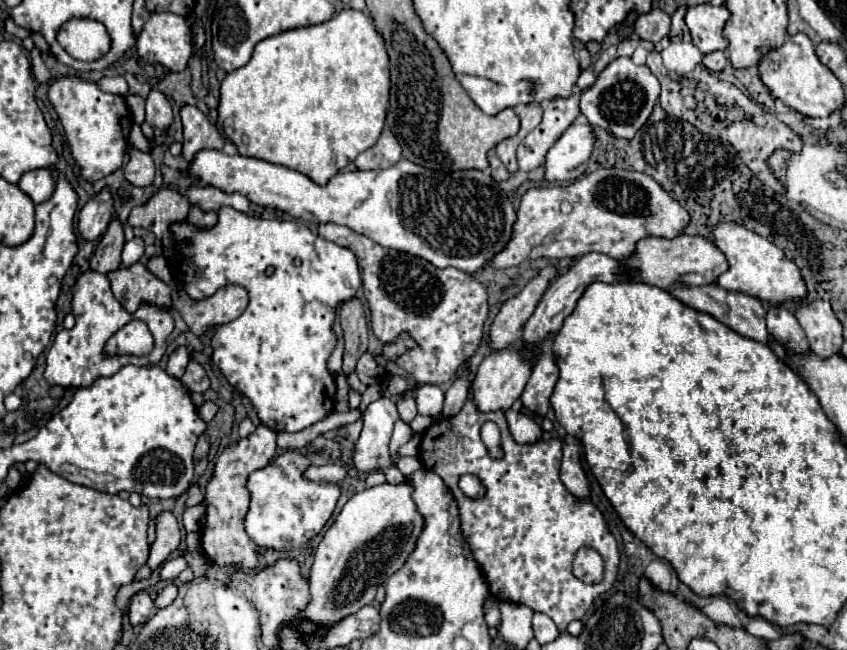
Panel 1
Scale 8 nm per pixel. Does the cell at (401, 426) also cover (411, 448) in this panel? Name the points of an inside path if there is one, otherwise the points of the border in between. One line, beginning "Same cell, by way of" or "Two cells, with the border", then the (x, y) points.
Two cells, with the border (398, 456), (398, 449), (402, 445), (408, 443), (408, 441), (411, 441), (417, 435), (417, 433)

